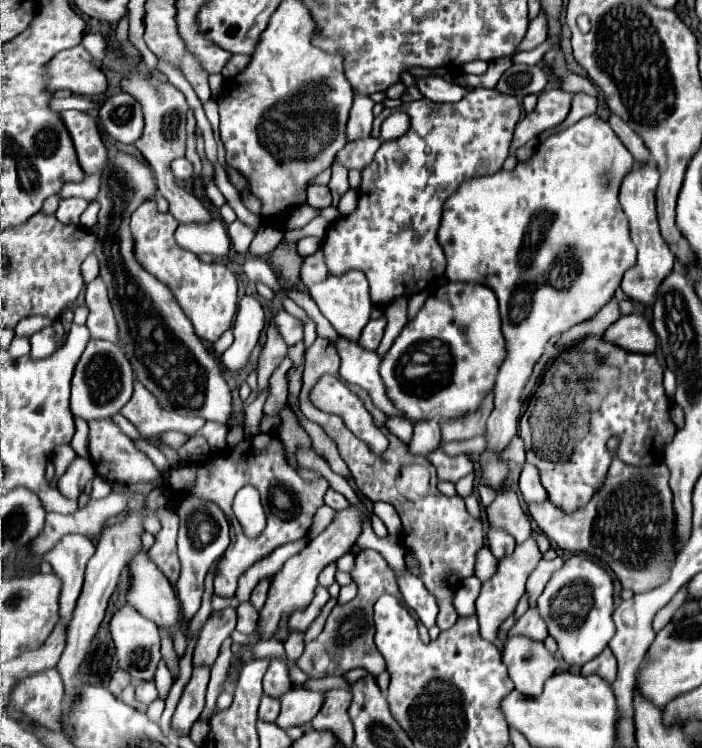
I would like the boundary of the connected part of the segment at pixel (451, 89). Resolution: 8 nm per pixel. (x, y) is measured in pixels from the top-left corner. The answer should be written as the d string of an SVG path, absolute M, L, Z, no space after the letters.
M427 75L427 77L419 77L417 81L417 89L423 93L423 97L437 101L437 103L455 103L461 101L461 97L465 97L467 89L461 85L455 85L447 79L443 79L441 75Z

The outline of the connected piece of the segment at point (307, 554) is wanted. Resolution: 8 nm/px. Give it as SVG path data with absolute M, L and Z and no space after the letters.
M363 505L357 507L357 509L347 507L345 511L339 511L337 517L333 519L333 523L317 539L309 541L309 549L305 547L301 555L291 557L283 565L283 569L273 577L271 587L269 587L269 597L265 601L265 607L259 611L259 629L257 631L259 631L261 639L271 639L277 633L281 617L285 617L285 615L289 617L295 611L303 611L311 603L311 599L315 595L319 573L327 565L335 563L341 555L349 553L349 549L355 545L355 539L361 533L361 511L363 511Z

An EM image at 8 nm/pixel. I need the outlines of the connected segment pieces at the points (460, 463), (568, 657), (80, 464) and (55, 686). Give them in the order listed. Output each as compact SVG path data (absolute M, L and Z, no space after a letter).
M435 449L433 453L429 453L427 457L433 467L437 469L439 481L451 481L457 483L461 477L473 473L473 463L469 461L467 455L459 455L459 457L449 457L445 455L441 449Z
M571 555L563 569L553 573L539 601L541 619L547 623L549 635L557 641L559 653L567 665L585 665L597 657L615 633L613 625L613 581L609 573L587 555Z
M77 457L73 461L73 465L65 471L65 475L59 479L59 491L63 497L67 499L77 499L83 491L83 487L87 483L91 483L95 479L95 469L91 465L91 461L85 461L81 457Z
M55 671L37 673L19 681L9 695L9 703L21 709L39 725L61 731L61 703L63 703L63 681Z

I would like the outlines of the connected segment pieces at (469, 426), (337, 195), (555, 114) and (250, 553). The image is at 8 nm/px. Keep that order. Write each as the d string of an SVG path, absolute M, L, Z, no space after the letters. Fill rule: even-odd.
M493 393L487 395L479 411L471 413L469 417L441 423L441 441L467 441L471 437L485 435L485 423L491 411L493 411Z
M333 161L333 165L331 165L329 189L331 189L331 193L333 193L333 205L337 205L339 199L341 199L341 195L349 189L349 183L347 183L347 169L345 169L339 161Z
M551 89L539 93L535 111L527 113L523 121L517 123L515 137L511 141L513 151L523 147L527 141L539 137L543 131L561 125L571 109L571 95L561 89Z
M259 433L255 437L243 439L239 443L239 451L235 451L235 449L227 451L211 467L201 465L197 483L189 489L189 493L199 499L215 501L225 511L225 515L231 523L231 531L233 531L233 541L231 541L229 549L225 551L223 559L219 563L217 575L215 575L215 595L233 597L237 591L239 577L253 563L267 557L269 553L273 553L273 549L277 549L289 541L303 539L309 531L309 525L311 525L311 519L313 519L317 507L323 505L323 495L327 489L329 489L327 481L305 481L303 477L299 477L299 473L295 473L295 469L287 465L281 441L275 435L267 435L267 433ZM245 485L257 487L257 491L263 497L263 507L267 511L267 527L263 529L263 533L259 537L247 537L243 533L241 523L237 521L237 517L231 511L235 493Z

